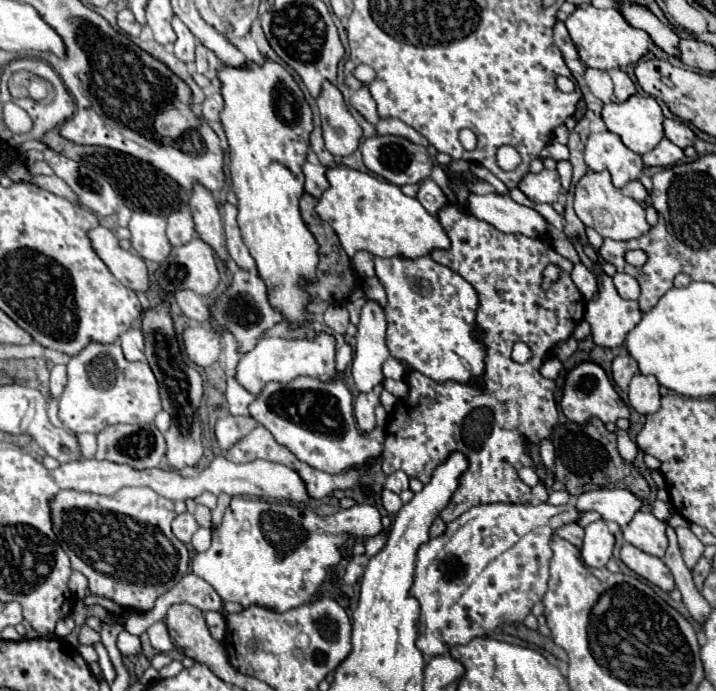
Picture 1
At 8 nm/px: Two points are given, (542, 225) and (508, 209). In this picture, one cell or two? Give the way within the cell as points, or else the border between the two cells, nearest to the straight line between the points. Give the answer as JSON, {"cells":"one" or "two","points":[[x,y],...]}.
{"cells":"one","points":[[525,220]]}

